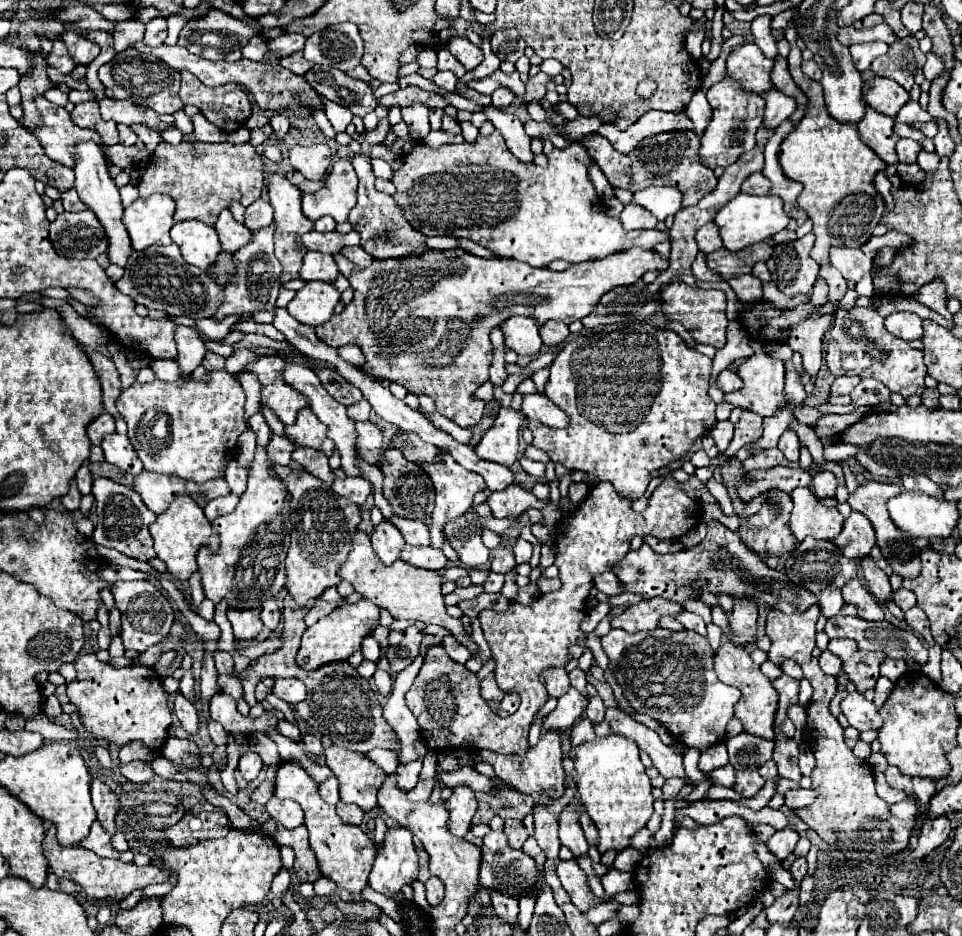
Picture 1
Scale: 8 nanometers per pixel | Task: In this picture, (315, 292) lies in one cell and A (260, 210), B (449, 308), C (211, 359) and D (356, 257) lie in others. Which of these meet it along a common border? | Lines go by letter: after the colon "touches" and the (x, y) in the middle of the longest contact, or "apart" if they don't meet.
A: apart
B: touches (325, 321)
C: apart
D: apart

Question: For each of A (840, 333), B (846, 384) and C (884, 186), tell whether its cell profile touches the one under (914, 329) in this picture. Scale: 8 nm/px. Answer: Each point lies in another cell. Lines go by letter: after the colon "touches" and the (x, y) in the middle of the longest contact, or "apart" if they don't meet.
A: touches (894, 334)
B: apart
C: apart

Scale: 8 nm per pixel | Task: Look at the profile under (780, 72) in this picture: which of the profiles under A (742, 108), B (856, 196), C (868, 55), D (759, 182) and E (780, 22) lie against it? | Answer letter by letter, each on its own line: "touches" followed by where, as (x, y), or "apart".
A: apart
B: touches (795, 82)
C: apart
D: apart
E: apart

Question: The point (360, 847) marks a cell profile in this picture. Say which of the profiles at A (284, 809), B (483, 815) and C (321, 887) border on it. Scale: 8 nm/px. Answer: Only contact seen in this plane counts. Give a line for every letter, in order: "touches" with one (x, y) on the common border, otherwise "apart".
A: touches (295, 802)
B: apart
C: touches (331, 880)

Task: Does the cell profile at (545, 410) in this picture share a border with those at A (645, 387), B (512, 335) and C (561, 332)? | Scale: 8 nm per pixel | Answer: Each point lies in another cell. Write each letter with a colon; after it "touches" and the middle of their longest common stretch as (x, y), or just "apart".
A: touches (560, 409)
B: apart
C: apart

